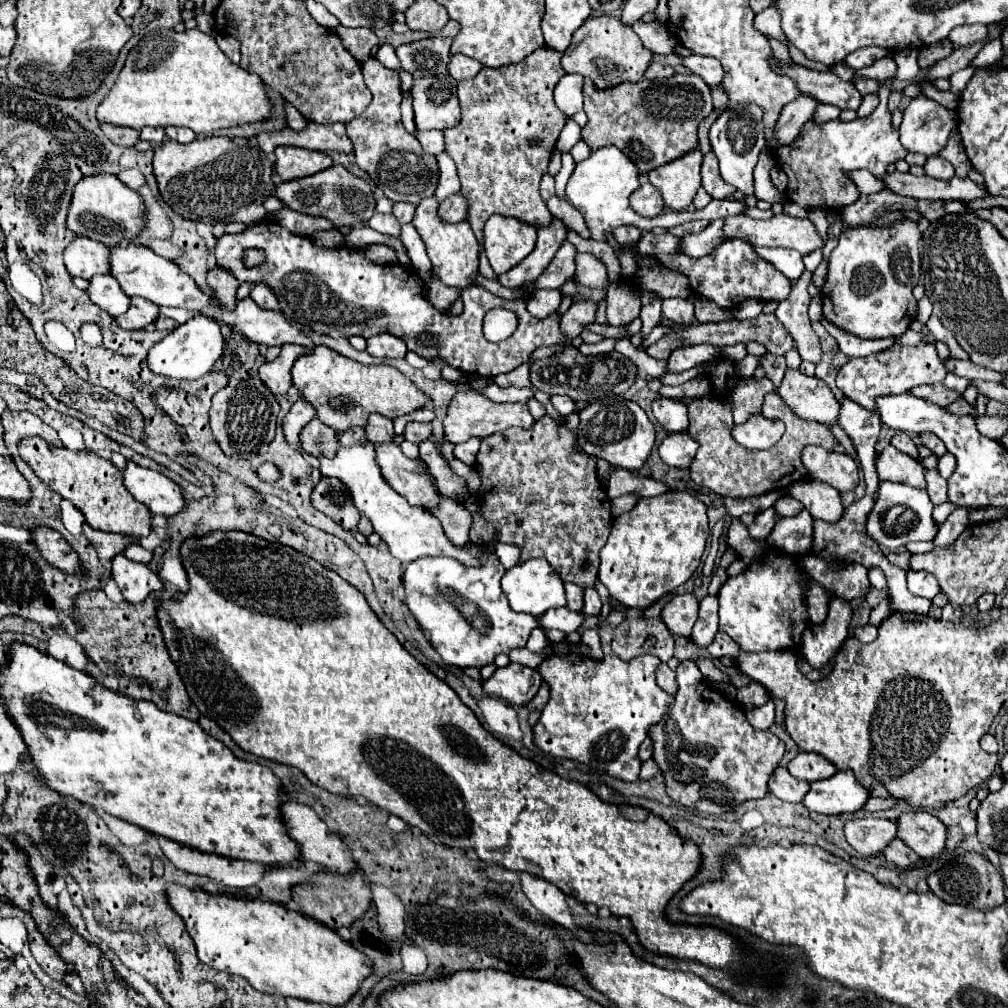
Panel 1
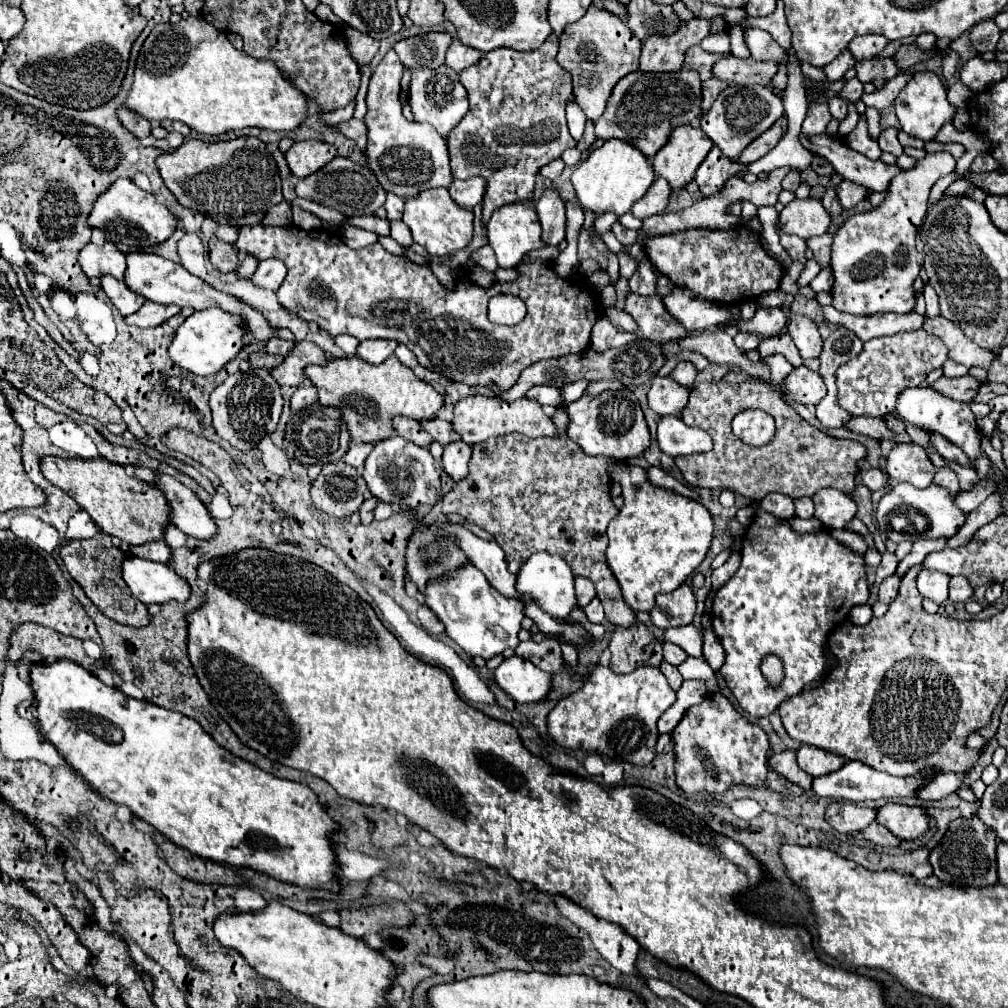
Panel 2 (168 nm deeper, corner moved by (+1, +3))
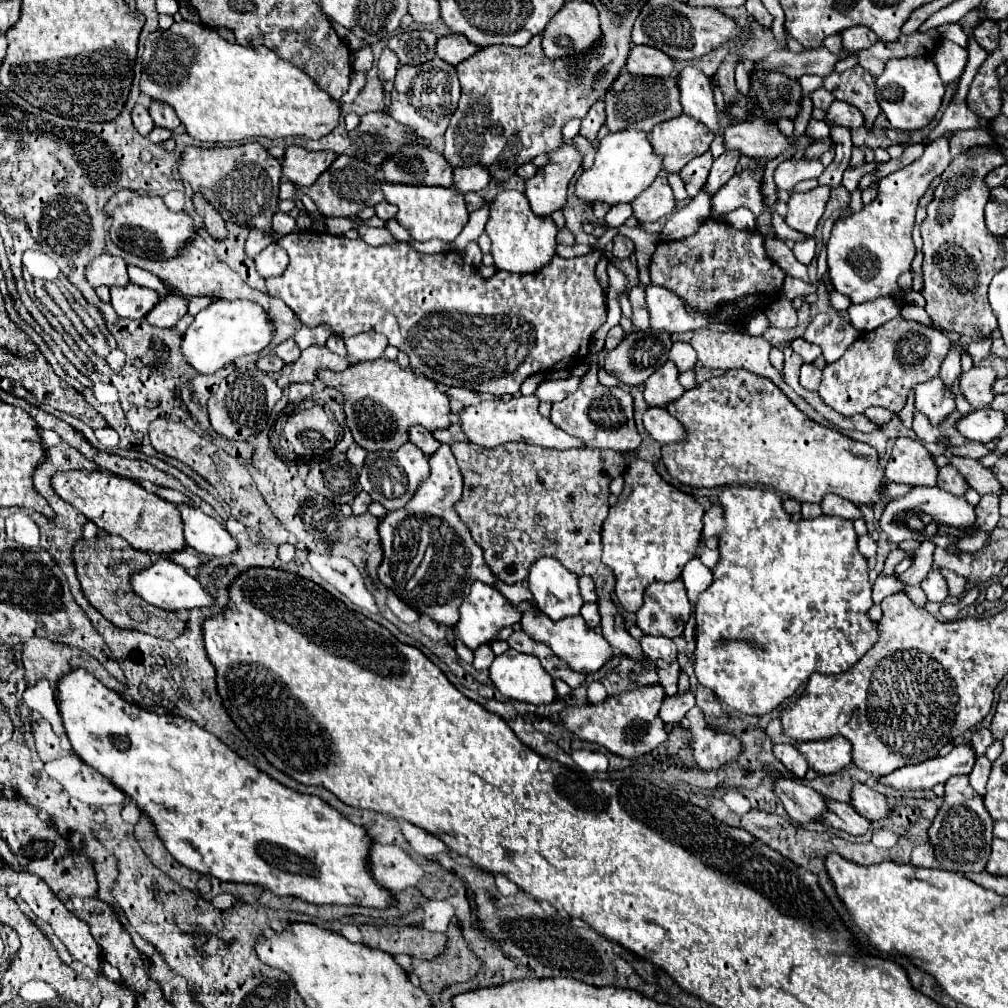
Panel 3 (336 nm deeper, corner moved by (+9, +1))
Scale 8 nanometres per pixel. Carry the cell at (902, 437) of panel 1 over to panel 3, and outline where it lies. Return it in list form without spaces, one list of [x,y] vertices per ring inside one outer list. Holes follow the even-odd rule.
[[[867,408],[867,410],[865,410],[865,416],[867,416],[873,424],[877,424],[877,426],[885,426],[885,424],[893,418],[893,412],[883,410],[883,408]]]

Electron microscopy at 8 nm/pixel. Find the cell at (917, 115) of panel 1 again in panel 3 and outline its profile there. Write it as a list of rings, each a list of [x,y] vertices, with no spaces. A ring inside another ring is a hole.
[[[891,58],[883,74],[875,80],[877,102],[895,130],[921,130],[939,112],[945,84],[939,78],[933,58]]]

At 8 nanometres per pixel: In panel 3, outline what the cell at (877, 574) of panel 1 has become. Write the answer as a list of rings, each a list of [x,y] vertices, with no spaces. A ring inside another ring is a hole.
[[[861,536],[861,538],[859,538],[859,552],[861,552],[865,558],[875,556],[875,550],[877,550],[877,542],[875,542],[871,536]]]

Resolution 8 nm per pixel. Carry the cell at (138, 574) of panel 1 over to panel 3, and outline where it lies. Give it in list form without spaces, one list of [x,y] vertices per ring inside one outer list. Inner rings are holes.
[[[159,556],[159,560],[151,568],[133,574],[131,584],[135,594],[139,594],[149,604],[159,606],[163,610],[193,610],[193,608],[211,606],[215,602],[213,596],[201,586],[201,582],[195,576],[191,576],[183,566],[175,564],[169,556]]]

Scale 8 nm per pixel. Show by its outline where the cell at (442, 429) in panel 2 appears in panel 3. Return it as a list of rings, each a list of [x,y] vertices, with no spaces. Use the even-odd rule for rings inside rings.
[[[451,424],[451,426],[445,428],[445,430],[437,430],[437,432],[433,432],[433,436],[435,436],[439,442],[443,442],[443,444],[467,442],[467,436],[463,434],[463,430],[461,430],[459,424]]]

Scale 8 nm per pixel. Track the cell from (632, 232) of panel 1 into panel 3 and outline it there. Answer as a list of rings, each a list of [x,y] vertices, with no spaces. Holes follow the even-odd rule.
[[[617,234],[615,238],[613,238],[613,256],[615,258],[627,258],[633,250],[635,250],[635,246],[633,246],[633,242],[627,238],[627,236],[623,236],[623,234]]]

